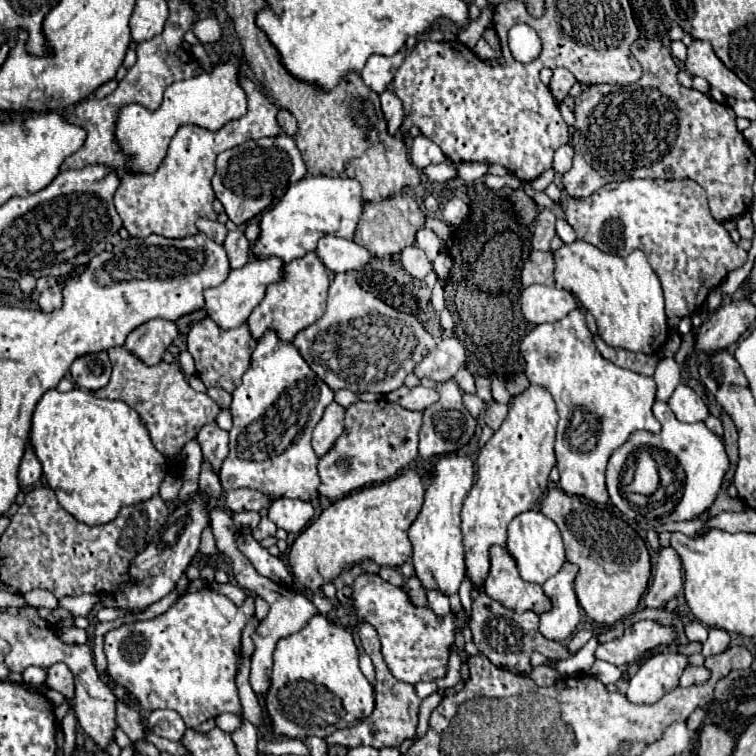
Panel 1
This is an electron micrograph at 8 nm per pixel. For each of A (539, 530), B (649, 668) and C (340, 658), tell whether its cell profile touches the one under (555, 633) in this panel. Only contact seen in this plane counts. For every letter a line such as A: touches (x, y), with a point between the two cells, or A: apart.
A: touches (555, 573)
B: apart
C: apart

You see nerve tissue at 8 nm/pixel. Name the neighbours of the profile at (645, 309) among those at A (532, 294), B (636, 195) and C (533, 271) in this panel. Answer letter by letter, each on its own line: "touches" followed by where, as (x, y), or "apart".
A: touches (570, 293)
B: touches (628, 255)
C: touches (554, 269)

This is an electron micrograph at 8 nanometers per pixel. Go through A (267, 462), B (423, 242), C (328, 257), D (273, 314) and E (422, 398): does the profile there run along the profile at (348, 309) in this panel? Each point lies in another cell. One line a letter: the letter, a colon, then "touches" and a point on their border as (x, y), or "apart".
A: touches (312, 369)
B: apart
C: touches (348, 271)
D: touches (319, 317)
E: touches (395, 389)

